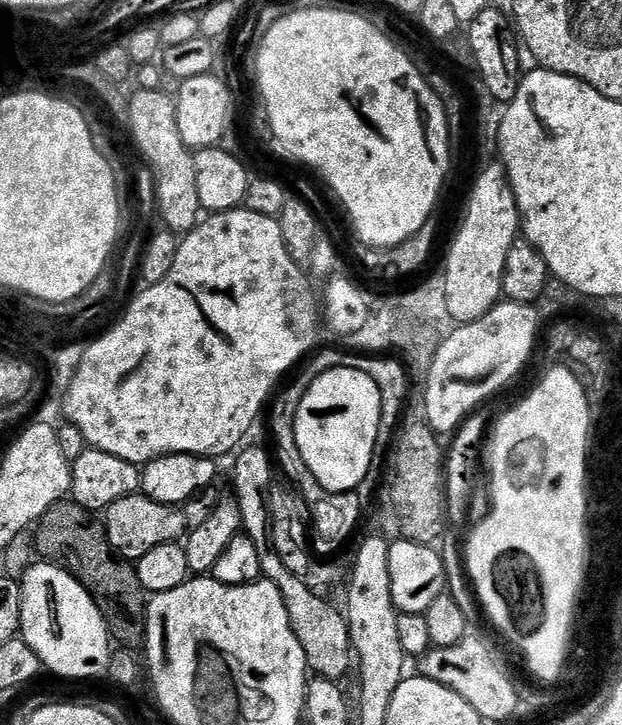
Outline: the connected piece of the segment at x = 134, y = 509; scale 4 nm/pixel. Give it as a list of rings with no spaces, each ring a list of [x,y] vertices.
[[[143,494],[118,498],[118,502],[111,504],[108,511],[103,513],[102,523],[110,538],[112,549],[123,560],[133,562],[150,554],[150,550],[155,550],[157,546],[183,541],[189,531],[183,507],[166,502],[154,502],[154,498]]]

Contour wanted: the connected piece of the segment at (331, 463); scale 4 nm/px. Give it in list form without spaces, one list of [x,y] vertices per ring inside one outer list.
[[[353,368],[321,372],[298,406],[298,450],[314,478],[328,492],[356,492],[372,468],[376,439],[382,436],[384,395],[370,374]]]

